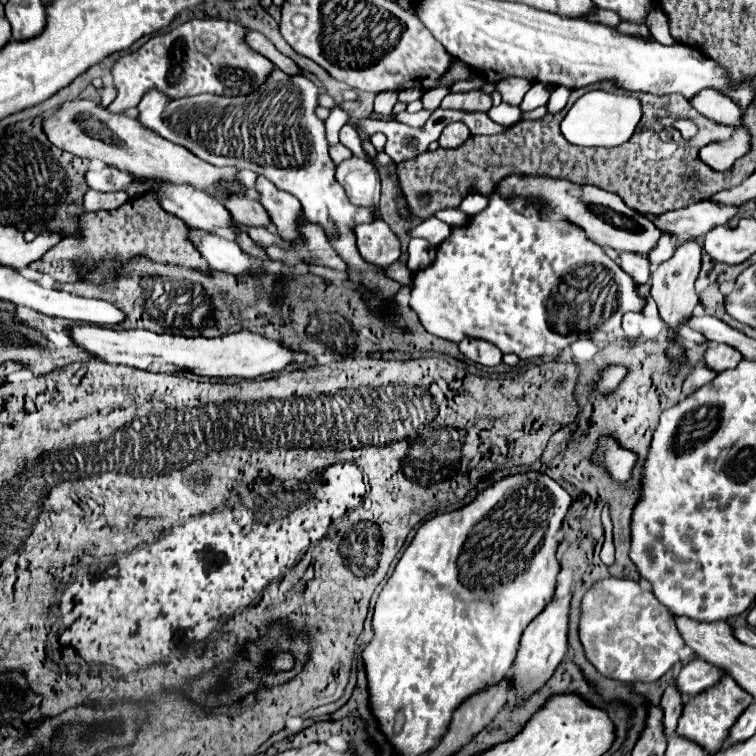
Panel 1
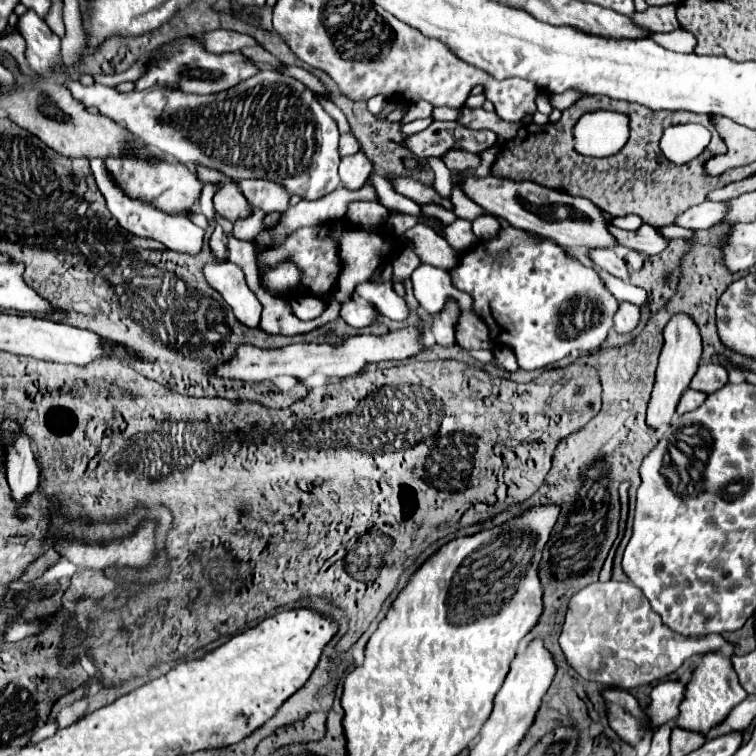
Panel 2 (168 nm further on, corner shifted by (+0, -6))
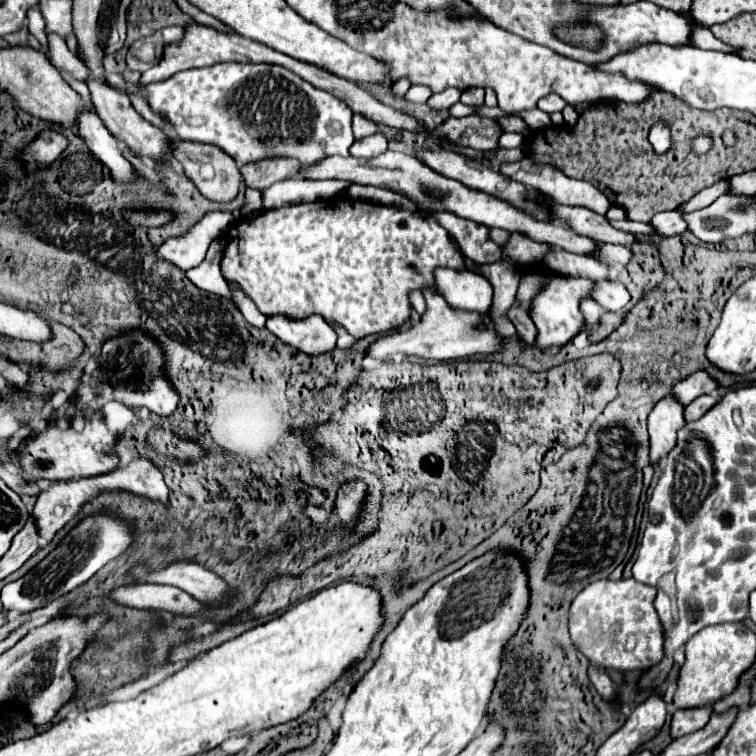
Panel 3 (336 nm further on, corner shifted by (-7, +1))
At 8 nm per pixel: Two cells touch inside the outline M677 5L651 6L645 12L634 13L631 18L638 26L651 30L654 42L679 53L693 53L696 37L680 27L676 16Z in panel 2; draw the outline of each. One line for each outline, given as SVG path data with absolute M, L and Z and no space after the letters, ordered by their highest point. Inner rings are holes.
M677 5L651 6L645 12L634 13L631 18L638 26L653 33L666 33L680 27L676 16Z
M681 27L676 28L676 30L673 30L672 32L652 32L649 38L652 38L654 42L663 46L663 48L679 53L693 53L694 49L696 49L696 37Z

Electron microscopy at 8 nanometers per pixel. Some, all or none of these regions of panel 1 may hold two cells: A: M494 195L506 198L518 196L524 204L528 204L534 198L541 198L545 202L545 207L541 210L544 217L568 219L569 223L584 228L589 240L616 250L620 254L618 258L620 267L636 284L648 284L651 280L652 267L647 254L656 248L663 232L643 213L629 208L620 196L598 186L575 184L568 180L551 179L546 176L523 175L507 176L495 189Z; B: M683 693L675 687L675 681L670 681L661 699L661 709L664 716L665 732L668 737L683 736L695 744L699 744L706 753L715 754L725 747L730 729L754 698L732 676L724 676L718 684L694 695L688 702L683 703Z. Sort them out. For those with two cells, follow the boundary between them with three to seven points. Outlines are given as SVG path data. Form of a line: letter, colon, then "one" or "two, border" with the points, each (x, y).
A: two, border (618, 252), (625, 250), (646, 255)
B: two, border (683, 703), (674, 730), (675, 734)

